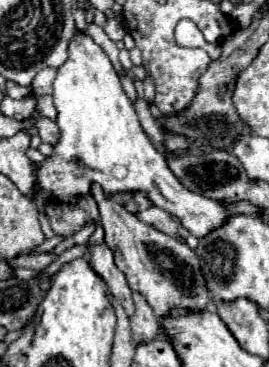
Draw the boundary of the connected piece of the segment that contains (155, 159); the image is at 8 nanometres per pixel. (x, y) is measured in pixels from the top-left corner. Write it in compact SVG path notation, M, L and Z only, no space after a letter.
M86 34L74 36L70 42L70 56L58 68L54 106L58 110L56 124L60 128L60 140L54 144L54 154L38 164L38 184L48 194L50 202L76 204L78 198L92 196L92 184L102 186L108 196L144 192L154 206L176 216L196 238L204 238L232 216L224 204L194 194L176 180L164 154L154 148L152 140L142 130L112 62Z

